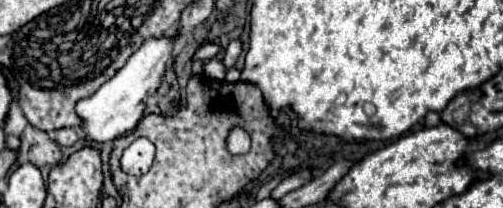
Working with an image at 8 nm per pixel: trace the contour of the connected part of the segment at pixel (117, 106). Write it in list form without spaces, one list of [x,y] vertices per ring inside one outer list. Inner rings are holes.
[[[164,36],[160,40],[148,40],[148,44],[142,44],[128,58],[124,68],[120,68],[120,72],[114,78],[102,84],[98,92],[76,102],[76,114],[82,120],[82,130],[86,134],[84,138],[88,142],[96,142],[96,144],[110,142],[134,130],[134,126],[144,114],[148,96],[154,94],[162,84],[166,62],[172,56],[172,46],[174,46],[174,36]]]

